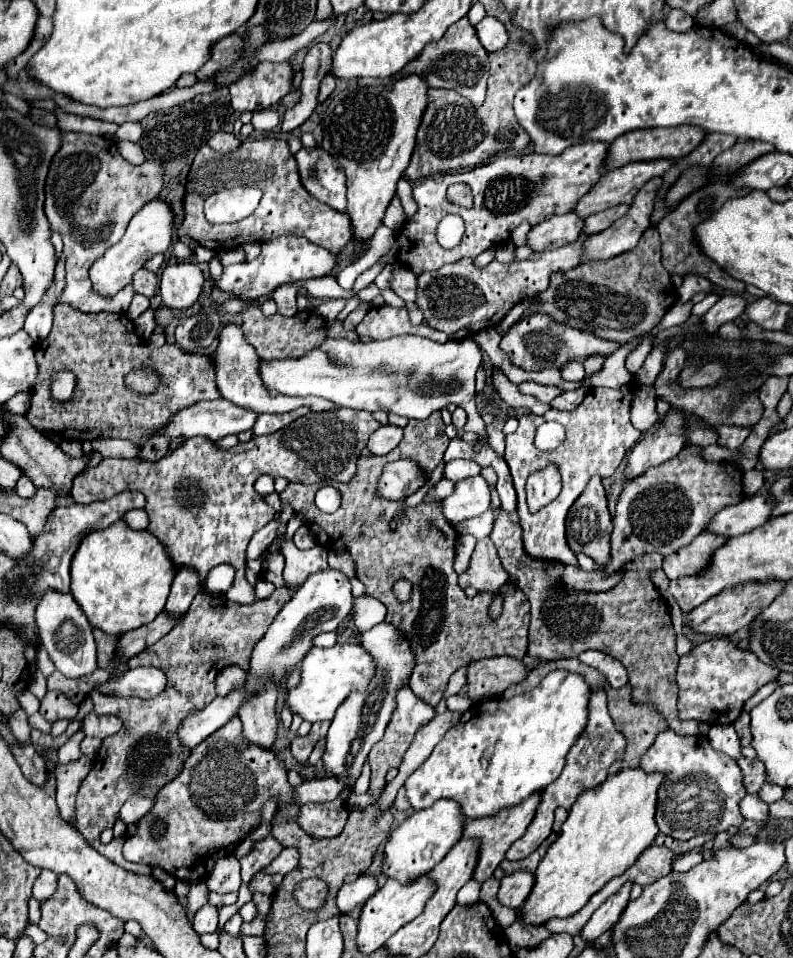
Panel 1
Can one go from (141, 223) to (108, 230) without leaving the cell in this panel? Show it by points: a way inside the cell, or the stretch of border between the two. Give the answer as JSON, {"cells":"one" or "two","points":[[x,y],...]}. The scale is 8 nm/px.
{"cells":"two","points":[[91,282],[88,272],[92,264],[123,238],[131,219],[149,201],[158,198]]}

